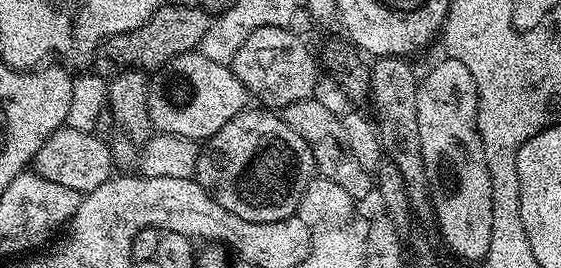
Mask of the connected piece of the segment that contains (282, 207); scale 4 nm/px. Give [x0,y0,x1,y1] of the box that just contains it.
[194,107,316,223]

